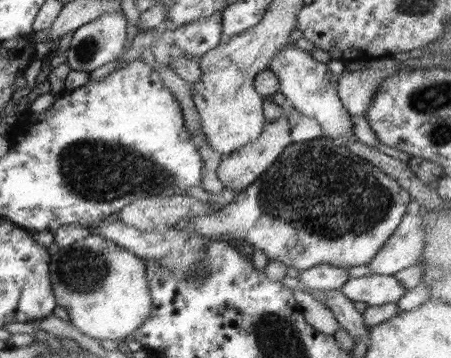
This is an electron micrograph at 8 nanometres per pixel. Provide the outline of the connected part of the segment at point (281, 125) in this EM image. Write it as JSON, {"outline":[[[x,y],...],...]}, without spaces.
{"outline":[[[281,114],[278,118],[266,122],[262,134],[253,143],[241,147],[228,155],[221,156],[216,174],[218,174],[218,178],[222,181],[223,187],[232,189],[235,194],[248,188],[260,174],[263,174],[277,163],[278,157],[280,157],[284,149],[293,144],[291,137],[290,127],[288,126],[288,114]]]}

